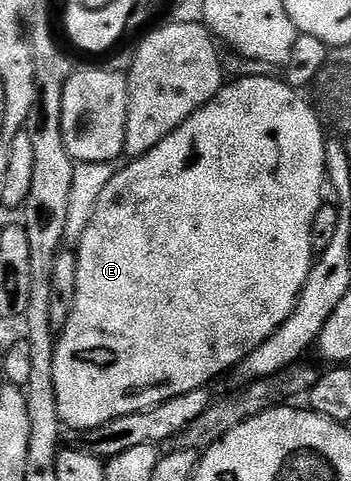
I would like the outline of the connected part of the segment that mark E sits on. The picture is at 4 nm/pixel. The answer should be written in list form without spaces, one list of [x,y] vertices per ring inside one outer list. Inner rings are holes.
[[[242,77],[230,80],[215,95],[215,99],[211,99],[211,103],[207,103],[202,109],[195,111],[195,115],[191,115],[176,131],[171,135],[167,135],[167,139],[163,139],[163,143],[151,147],[151,151],[147,151],[147,155],[134,157],[128,163],[125,163],[129,165],[123,166],[122,169],[118,168],[114,172],[111,183],[107,183],[107,187],[103,187],[103,195],[99,195],[99,203],[95,203],[93,218],[90,219],[88,227],[80,235],[79,244],[81,246],[76,246],[75,249],[77,266],[79,267],[79,279],[75,287],[75,307],[71,311],[67,323],[59,331],[57,346],[55,347],[55,359],[53,360],[53,366],[55,367],[55,399],[59,399],[61,424],[66,430],[97,429],[100,425],[111,423],[111,419],[119,419],[123,415],[138,413],[144,409],[155,407],[159,403],[167,403],[171,399],[175,399],[175,395],[187,395],[187,391],[206,388],[210,384],[208,381],[215,380],[220,373],[225,373],[228,369],[236,370],[241,361],[247,359],[247,355],[251,355],[251,351],[255,351],[255,347],[262,345],[288,319],[291,311],[295,311],[299,295],[307,283],[307,275],[313,269],[315,254],[311,243],[311,227],[315,223],[315,215],[321,210],[323,204],[321,192],[327,189],[327,174],[325,172],[327,136],[325,137],[324,131],[321,130],[323,121],[318,110],[310,102],[309,106],[301,97],[304,96],[298,90],[286,85],[284,80],[276,77]]]

